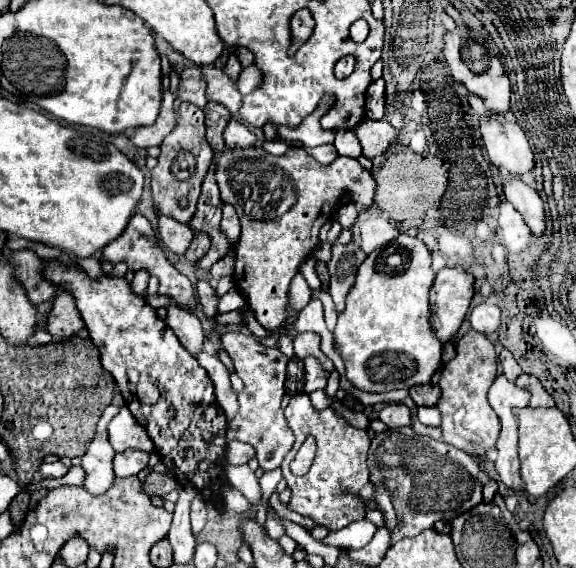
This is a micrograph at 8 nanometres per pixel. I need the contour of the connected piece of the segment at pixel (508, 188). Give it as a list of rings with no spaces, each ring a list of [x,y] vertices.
[[[505,178],[503,180],[503,192],[505,198],[515,206],[515,210],[523,216],[523,220],[527,222],[527,226],[531,228],[531,232],[535,232],[535,236],[541,236],[545,230],[545,208],[543,202],[537,194],[537,190],[527,184],[521,178]]]

